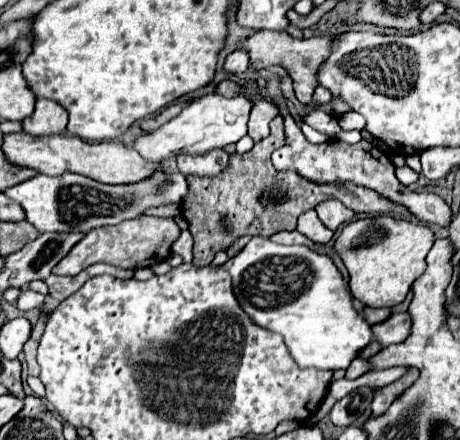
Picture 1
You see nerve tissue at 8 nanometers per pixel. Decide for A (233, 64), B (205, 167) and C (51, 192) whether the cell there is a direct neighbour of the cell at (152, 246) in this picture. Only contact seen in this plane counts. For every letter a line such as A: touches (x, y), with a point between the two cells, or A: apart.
A: apart
B: apart
C: touches (113, 224)

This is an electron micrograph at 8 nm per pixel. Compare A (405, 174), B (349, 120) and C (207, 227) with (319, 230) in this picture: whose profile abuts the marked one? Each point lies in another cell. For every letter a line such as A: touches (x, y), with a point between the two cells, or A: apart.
A: apart
B: apart
C: touches (303, 214)

